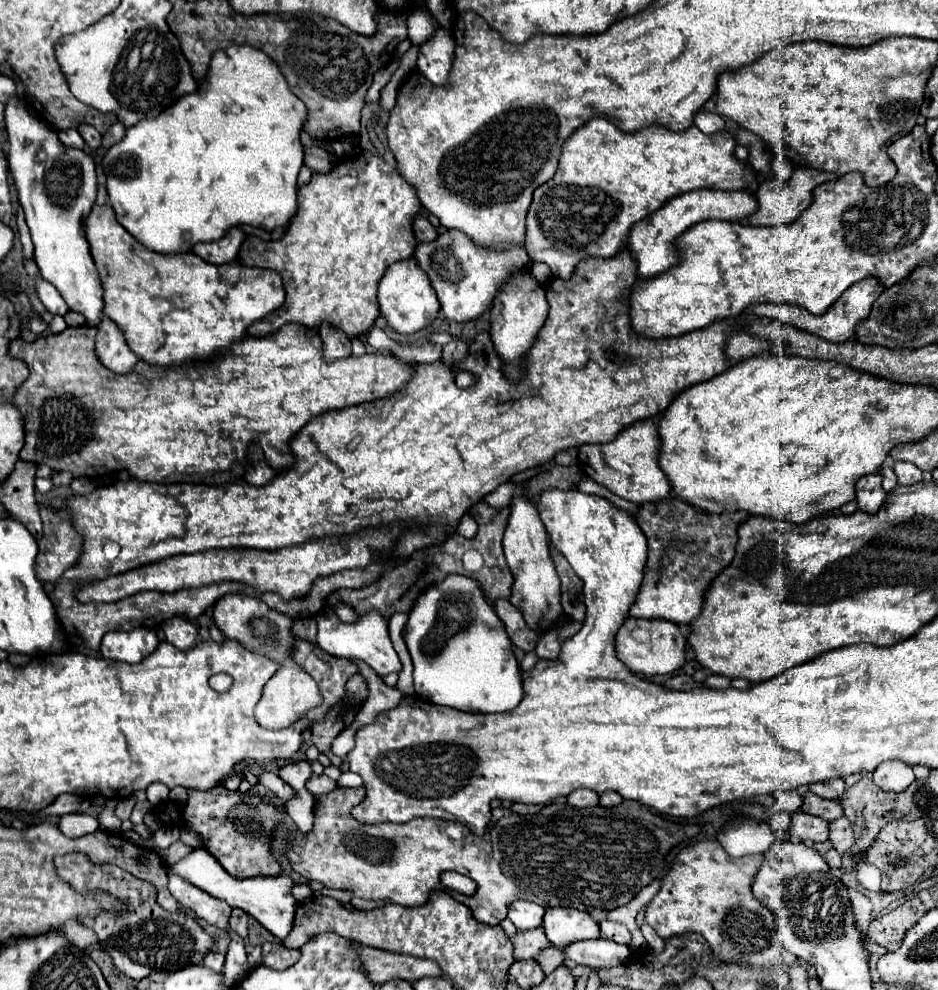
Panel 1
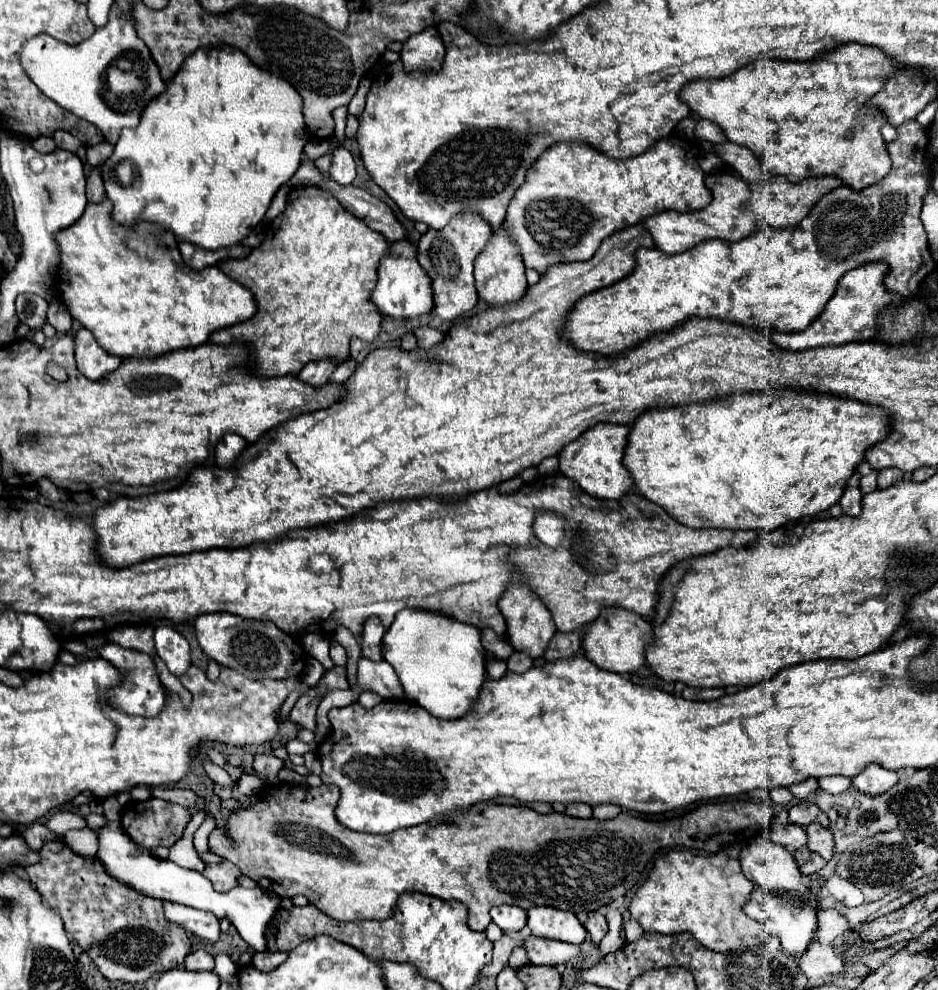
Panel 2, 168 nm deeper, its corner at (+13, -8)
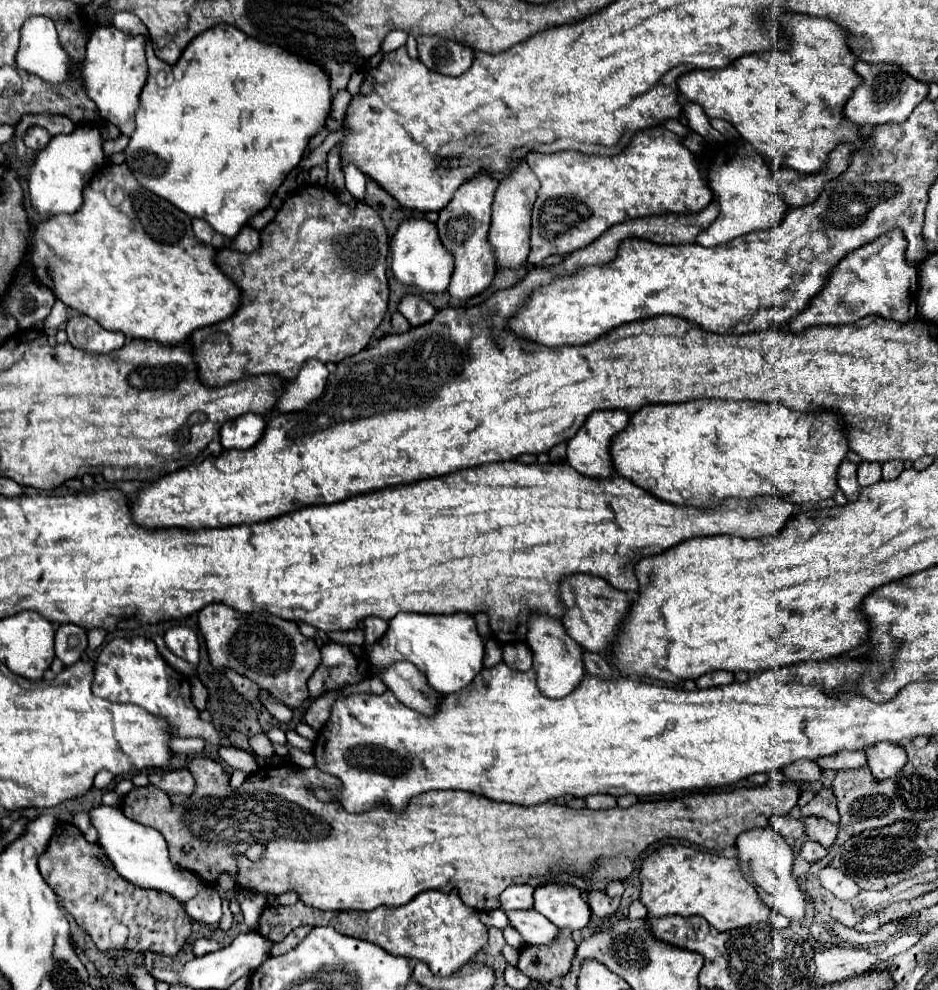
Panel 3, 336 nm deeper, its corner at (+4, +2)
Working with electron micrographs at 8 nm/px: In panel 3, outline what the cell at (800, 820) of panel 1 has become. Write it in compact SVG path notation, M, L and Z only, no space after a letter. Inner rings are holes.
M776 816L776 818L770 818L770 826L780 834L784 836L786 840L798 840L806 834L806 826L802 820L798 818L792 818L792 816Z

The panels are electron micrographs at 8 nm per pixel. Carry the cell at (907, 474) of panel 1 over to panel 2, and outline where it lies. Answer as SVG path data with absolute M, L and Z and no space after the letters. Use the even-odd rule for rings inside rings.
M888 468L881 470L877 477L877 486L879 489L885 489L892 484L899 482L903 478L903 472L897 468Z

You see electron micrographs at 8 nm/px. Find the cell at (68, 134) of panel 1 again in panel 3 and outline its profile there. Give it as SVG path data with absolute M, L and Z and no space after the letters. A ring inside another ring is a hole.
M30 126L28 132L24 134L24 144L28 148L32 148L32 150L38 150L38 148L48 146L50 138L52 136L50 136L50 132L46 128L42 128L42 126Z

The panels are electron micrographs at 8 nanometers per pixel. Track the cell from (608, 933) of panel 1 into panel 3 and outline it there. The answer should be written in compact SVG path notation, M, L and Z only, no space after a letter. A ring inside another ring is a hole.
M590 892L588 894L588 904L590 904L590 910L598 918L608 918L610 914L614 914L618 910L620 900L606 896L606 892Z

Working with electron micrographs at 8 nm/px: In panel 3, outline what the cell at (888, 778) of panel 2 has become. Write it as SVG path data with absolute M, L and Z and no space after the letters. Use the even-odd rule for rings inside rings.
M874 744L866 750L868 768L878 780L896 776L906 764L906 752L896 744Z

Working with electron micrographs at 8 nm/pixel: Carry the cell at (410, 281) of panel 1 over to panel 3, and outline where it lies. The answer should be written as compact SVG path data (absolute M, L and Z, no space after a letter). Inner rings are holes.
M410 218L400 224L396 234L390 240L392 246L392 260L390 260L390 270L394 278L402 284L412 284L424 292L444 292L450 284L450 274L452 274L452 256L444 250L436 236L436 226L428 220L418 220Z

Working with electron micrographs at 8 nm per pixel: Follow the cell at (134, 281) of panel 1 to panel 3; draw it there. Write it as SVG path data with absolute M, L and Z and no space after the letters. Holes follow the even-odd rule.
M108 164L104 168L100 168L96 172L96 176L88 182L88 188L84 188L84 208L76 214L58 214L52 216L48 220L44 220L42 224L36 226L34 230L34 248L30 252L30 256L26 258L32 266L34 276L40 276L40 282L48 284L48 276L50 276L50 288L56 294L58 300L62 300L66 306L94 318L96 322L100 322L102 328L112 330L112 332L122 332L128 338L140 338L140 340L156 340L162 344L178 344L184 342L192 336L194 330L208 326L208 324L216 324L220 320L226 320L228 316L232 316L236 312L236 306L240 306L240 288L236 286L236 282L230 280L230 276L226 276L218 266L216 266L216 250L208 248L200 242L194 240L192 236L192 226L190 226L190 216L186 216L184 212L180 212L176 206L172 206L170 202L154 196L152 192L144 190L132 174L128 174L128 166L126 164Z

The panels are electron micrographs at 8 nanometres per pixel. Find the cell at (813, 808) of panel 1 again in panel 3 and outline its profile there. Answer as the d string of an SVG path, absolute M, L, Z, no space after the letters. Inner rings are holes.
M822 788L800 812L802 816L818 816L830 822L838 822L836 798L832 796L832 788Z

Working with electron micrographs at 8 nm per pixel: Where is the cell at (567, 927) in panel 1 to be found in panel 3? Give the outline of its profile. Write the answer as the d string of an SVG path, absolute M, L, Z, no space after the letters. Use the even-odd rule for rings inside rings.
M556 884L536 888L534 910L558 928L582 930L590 922L590 908L576 888L556 888Z

